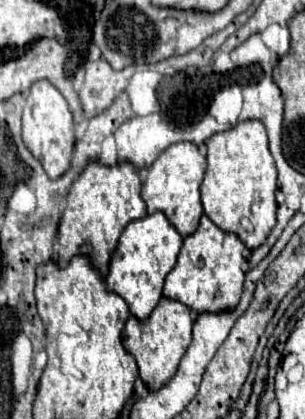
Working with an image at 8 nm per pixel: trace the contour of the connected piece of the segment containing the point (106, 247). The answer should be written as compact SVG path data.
M89 161L89 165L81 171L81 175L73 181L67 205L61 215L59 223L59 265L67 265L73 255L79 255L83 251L93 259L93 265L101 271L101 275L107 275L109 259L113 249L117 247L119 235L123 233L125 225L145 217L145 201L141 199L141 179L139 169L129 163L121 161L115 167L107 167L99 161Z

